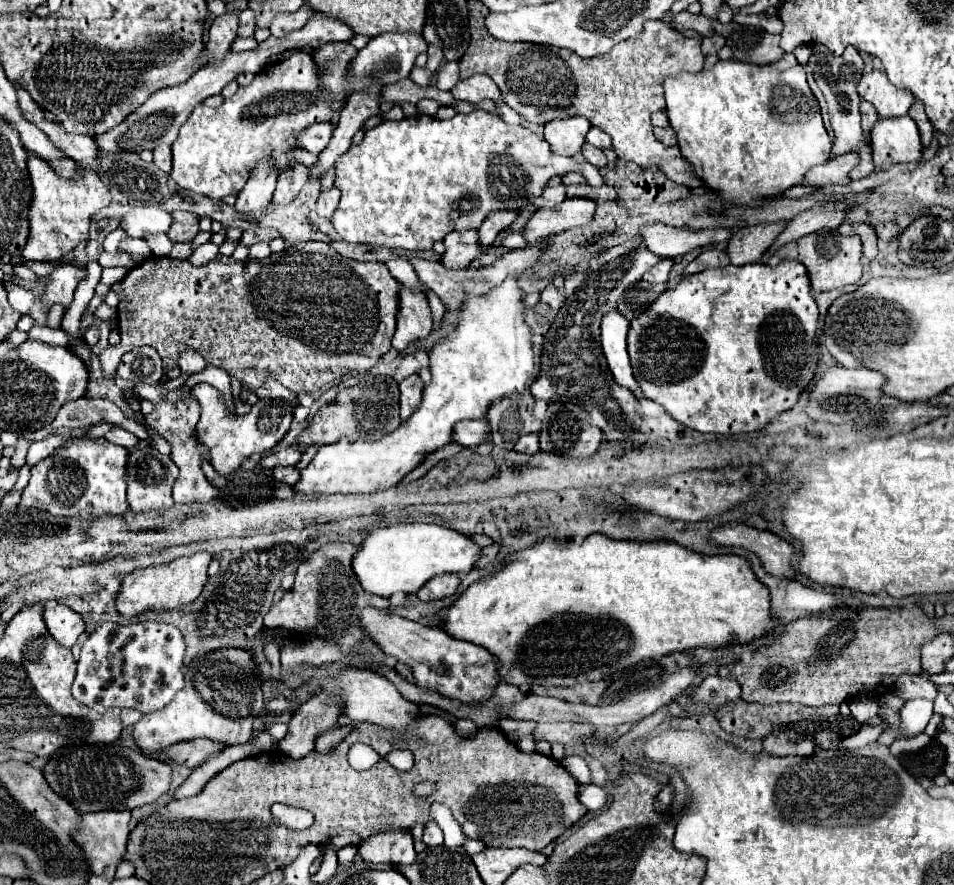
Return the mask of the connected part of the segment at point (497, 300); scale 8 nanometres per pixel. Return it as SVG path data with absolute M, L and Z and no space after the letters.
M508 278L504 284L492 288L484 296L470 296L460 310L460 320L456 330L442 342L438 342L430 352L430 372L432 382L424 388L422 406L412 414L410 420L402 422L398 430L386 434L380 440L356 440L348 442L346 438L320 446L314 460L300 472L300 480L294 484L296 492L304 496L328 496L328 494L370 494L378 490L388 490L396 486L410 470L414 470L424 456L452 442L452 428L456 422L466 418L482 418L490 404L506 394L524 392L530 382L534 382L534 354L530 348L530 328L524 322L524 306L522 306L522 288L518 278Z

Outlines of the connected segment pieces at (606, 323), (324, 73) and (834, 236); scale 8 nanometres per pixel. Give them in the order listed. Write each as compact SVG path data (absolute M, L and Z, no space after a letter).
M614 310L612 314L606 314L602 320L602 350L614 374L614 380L628 390L636 390L638 382L634 380L628 350L626 350L628 328L630 328L630 322L622 318L618 310Z
M328 42L326 46L322 46L322 50L312 52L314 60L318 62L318 74L324 90L328 90L330 96L338 102L346 98L342 90L342 82L350 58L354 58L354 52L358 50L350 42Z
M820 230L820 232L810 234L804 240L810 240L810 244L818 246L818 258L816 258L816 254L812 254L812 246L804 246L802 240L792 244L790 258L794 260L794 254L796 254L794 250L806 250L806 268L808 268L808 274L810 274L812 290L816 294L828 292L828 290L834 290L834 288L844 288L844 286L850 286L850 284L858 284L858 280L862 276L862 264L860 264L862 244L860 244L858 236L842 236L838 230Z

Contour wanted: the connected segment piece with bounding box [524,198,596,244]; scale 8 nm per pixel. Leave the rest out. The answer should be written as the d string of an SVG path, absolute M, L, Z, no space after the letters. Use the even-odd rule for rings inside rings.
M566 198L558 208L540 208L526 224L524 238L528 244L544 240L576 226L588 224L594 218L596 204L586 198Z

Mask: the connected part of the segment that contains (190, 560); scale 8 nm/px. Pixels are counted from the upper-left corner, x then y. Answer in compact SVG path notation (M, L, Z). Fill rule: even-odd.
M198 552L198 554L186 556L186 558L168 562L168 564L138 568L138 570L130 572L122 580L118 596L116 596L118 614L124 618L134 618L138 614L150 612L150 610L152 612L168 612L168 610L176 610L184 604L194 602L206 584L206 578L208 578L206 570L208 570L210 560L212 560L212 554Z

